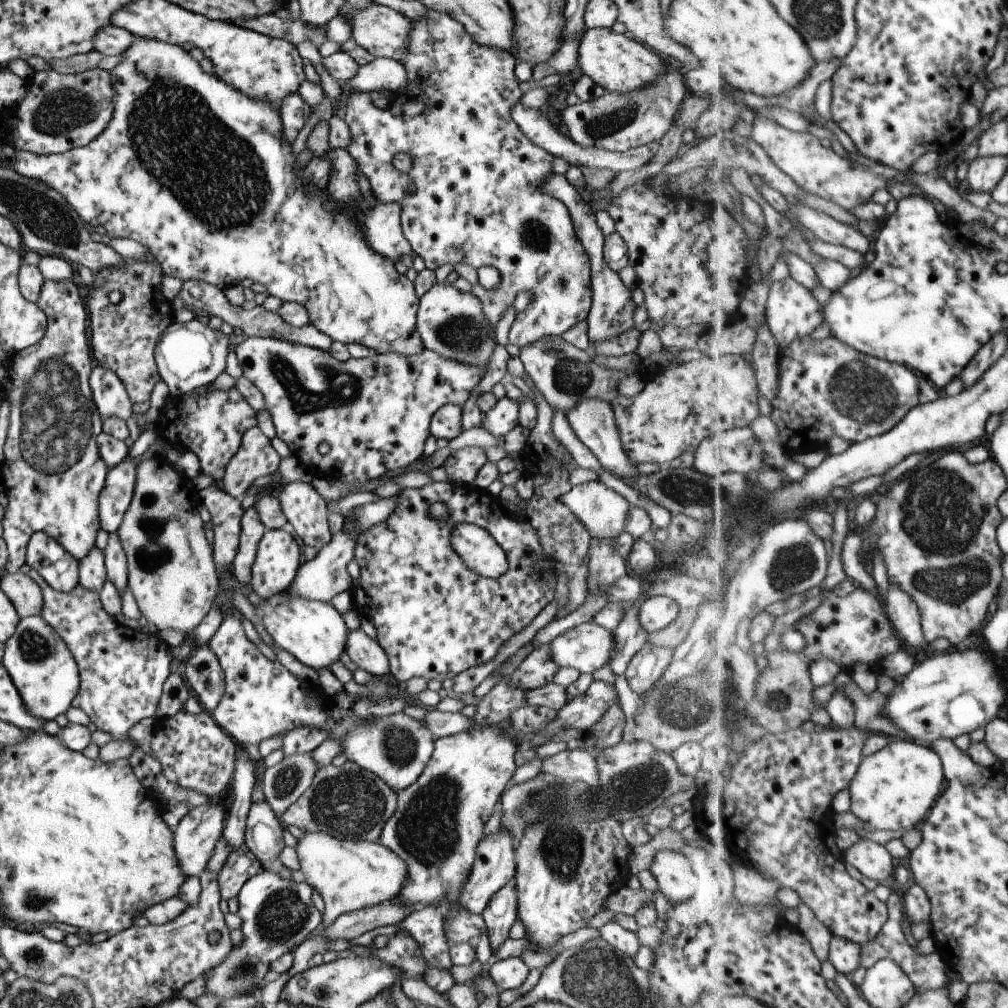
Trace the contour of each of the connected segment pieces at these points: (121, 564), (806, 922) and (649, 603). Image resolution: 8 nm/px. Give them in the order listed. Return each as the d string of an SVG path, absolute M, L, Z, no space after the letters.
M118 533L109 534L108 543L103 550L107 579L116 586L120 600L128 588L127 558Z
M802 902L798 906L798 910L800 912L798 928L810 940L818 958L823 962L832 963L832 941L835 935L828 930L828 926L818 918L808 904Z
M652 596L641 602L638 609L640 626L649 634L666 628L679 615L680 608L672 598Z

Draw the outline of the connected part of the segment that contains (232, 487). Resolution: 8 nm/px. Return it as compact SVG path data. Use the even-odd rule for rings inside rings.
M258 425L245 432L238 452L226 466L221 480L228 496L243 500L254 480L272 474L280 466L280 455Z

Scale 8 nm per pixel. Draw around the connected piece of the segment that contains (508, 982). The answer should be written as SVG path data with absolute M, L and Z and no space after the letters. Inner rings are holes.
M510 957L491 963L488 971L500 992L522 986L528 972L528 966L520 957Z

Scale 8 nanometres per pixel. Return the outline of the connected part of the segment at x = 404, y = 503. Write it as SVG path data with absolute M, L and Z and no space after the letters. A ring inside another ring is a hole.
M448 480L446 482L432 481L432 484L428 484L428 486L423 486L422 488L404 488L396 495L396 498L398 498L398 506L396 506L396 510L392 512L390 518L388 518L386 522L380 522L380 524L376 524L376 526L368 528L366 532L362 532L359 536L356 542L356 548L354 548L354 558L360 567L360 580L358 580L358 584L350 585L349 592L355 602L354 610L356 610L359 615L367 617L374 622L377 643L387 654L391 676L397 684L403 687L405 682L416 676L425 678L426 681L436 680L442 683L446 679L452 680L458 676L460 672L472 666L484 664L492 659L494 660L500 647L517 632L520 632L523 628L528 626L528 624L534 620L534 617L537 616L549 602L552 602L554 599L554 592L556 591L556 580L550 578L550 576L540 578L540 576L538 576L538 570L542 569L536 568L541 561L548 560L548 558L551 557L544 552L544 548L542 548L542 544L540 544L540 538L538 538L538 534L536 534L530 522L508 511L503 500L499 496L491 494L488 489L478 489L473 485L465 487L457 486ZM436 502L446 504L446 508L450 510L450 518L448 518L448 520L438 522L438 520L434 520L434 518L428 514L428 508L430 508L432 504L436 504ZM460 522L480 525L486 532L489 532L494 537L494 540L500 545L500 548L504 550L508 561L508 570L506 570L506 574L502 574L502 576L498 578L486 578L480 576L480 574L476 574L476 572L472 572L472 570L462 562L462 558L454 552L454 548L452 548L452 544L450 544L450 534L452 534L452 530L456 528L456 524L460 524Z

